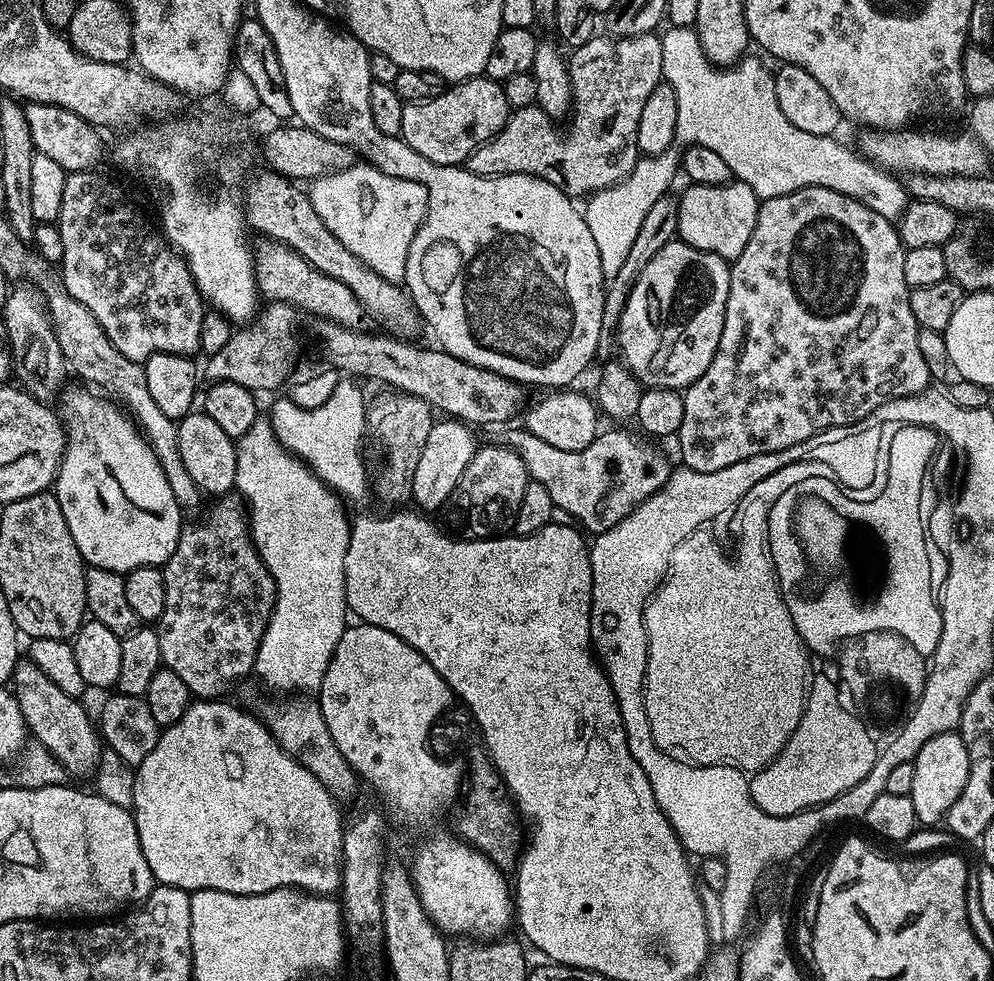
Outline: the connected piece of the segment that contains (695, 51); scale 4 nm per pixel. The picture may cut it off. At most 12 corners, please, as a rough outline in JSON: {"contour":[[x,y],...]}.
{"contour":[[660,36],[676,138],[761,202],[822,186],[899,221],[905,183],[778,107],[771,67]]}

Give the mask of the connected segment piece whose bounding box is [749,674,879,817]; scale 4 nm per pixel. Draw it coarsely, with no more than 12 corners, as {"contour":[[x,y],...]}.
{"contour":[[818,674],[779,755],[749,779],[788,817],[856,786],[879,756]]}

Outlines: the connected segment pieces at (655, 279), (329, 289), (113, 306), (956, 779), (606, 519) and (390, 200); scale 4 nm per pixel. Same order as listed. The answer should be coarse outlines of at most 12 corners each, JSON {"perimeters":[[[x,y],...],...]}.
{"perimeters":[[[679,238],[626,298],[619,355],[683,390],[722,338],[729,261]],[[289,244],[255,245],[256,283],[321,321],[359,329],[354,290]],[[69,172],[66,290],[126,358],[200,352],[188,263],[114,181]],[[959,731],[943,732],[914,766],[914,814],[936,826],[970,774]],[[523,426],[503,443],[588,534],[662,490],[655,443],[604,430],[558,450]],[[363,162],[311,181],[326,230],[400,284],[428,191]]]}

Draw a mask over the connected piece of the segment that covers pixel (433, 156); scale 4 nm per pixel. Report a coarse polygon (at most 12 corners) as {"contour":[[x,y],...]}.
{"contour":[[487,75],[405,103],[405,140],[435,164],[463,165],[508,120]]}

